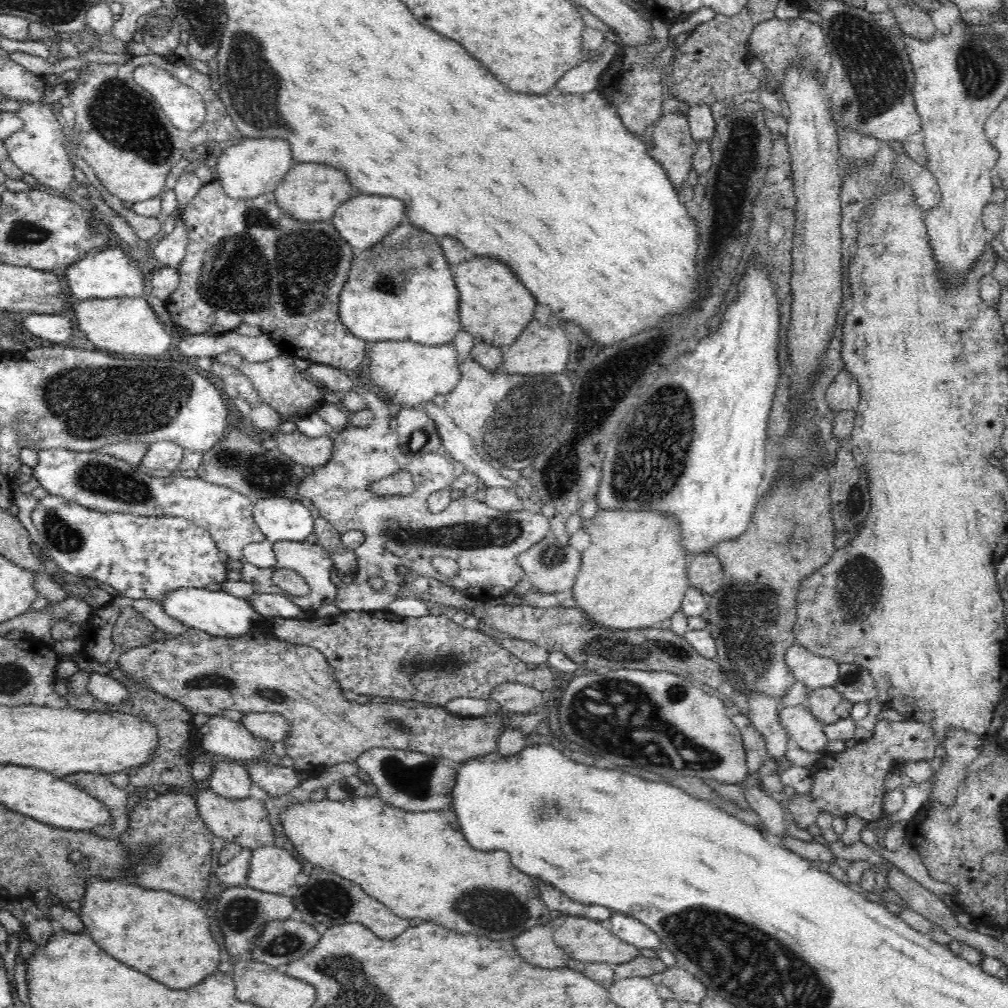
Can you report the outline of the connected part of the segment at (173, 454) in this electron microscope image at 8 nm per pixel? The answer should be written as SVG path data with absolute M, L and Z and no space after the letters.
M172 441L153 442L149 445L140 466L146 472L149 470L169 470L178 473L184 454L187 451Z

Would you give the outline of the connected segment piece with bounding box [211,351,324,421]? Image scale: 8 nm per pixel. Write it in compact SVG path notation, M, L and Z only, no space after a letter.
M281 351L276 358L266 362L248 362L236 353L228 352L218 354L211 358L212 363L230 366L241 371L258 389L264 403L275 409L284 421L294 421L302 415L308 415L324 404L323 389L320 384L313 382L306 376L305 371L300 371L295 366L295 357Z

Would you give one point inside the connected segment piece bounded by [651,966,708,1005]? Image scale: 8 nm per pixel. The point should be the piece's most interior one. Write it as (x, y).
(684, 985)

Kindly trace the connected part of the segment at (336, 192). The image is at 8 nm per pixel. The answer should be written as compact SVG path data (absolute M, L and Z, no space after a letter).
M312 162L295 163L280 186L276 188L275 195L278 205L290 217L300 221L328 220L334 216L338 207L342 206L342 202L352 198L352 182L346 178L346 174L342 174L342 170L336 170L334 166Z

